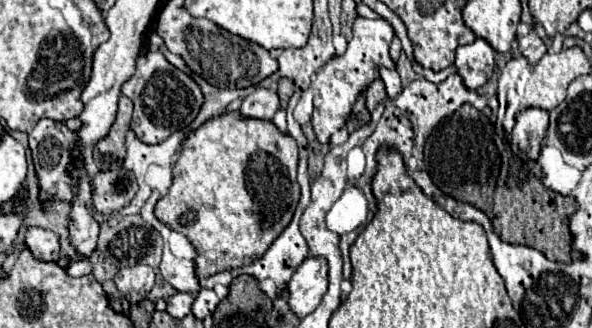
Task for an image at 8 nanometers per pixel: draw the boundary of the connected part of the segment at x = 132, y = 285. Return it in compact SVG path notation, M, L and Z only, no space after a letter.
M136 264L136 266L120 268L114 276L114 282L116 282L116 288L122 294L122 298L126 298L128 302L140 302L152 290L154 278L156 278L156 274L150 266Z

